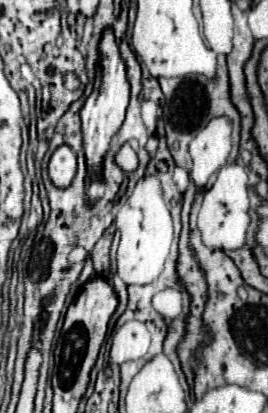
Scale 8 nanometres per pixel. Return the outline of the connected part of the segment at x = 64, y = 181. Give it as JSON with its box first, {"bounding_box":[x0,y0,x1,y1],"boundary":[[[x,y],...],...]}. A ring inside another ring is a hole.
{"bounding_box":[49,146,77,188],"boundary":[[[59,146],[49,160],[49,178],[57,188],[69,188],[77,170],[77,154],[69,146]]]}

